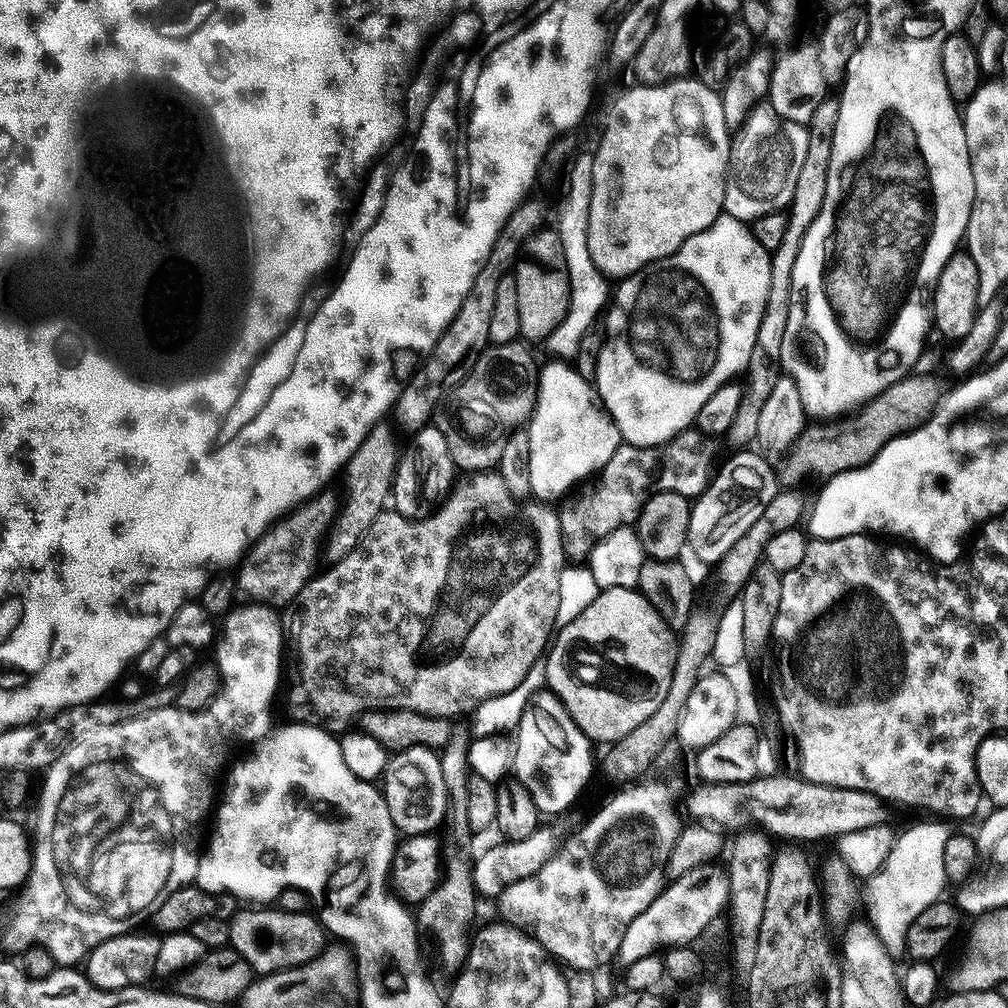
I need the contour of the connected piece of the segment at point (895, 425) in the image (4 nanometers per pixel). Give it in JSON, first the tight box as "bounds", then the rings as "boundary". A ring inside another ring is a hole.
{"bounds":[778,374,942,489],"boundary":[[[910,374],[886,390],[875,393],[855,410],[839,418],[809,423],[778,464],[778,480],[785,489],[795,489],[811,476],[827,478],[869,464],[894,438],[925,424],[940,404],[942,387],[932,376]]]}

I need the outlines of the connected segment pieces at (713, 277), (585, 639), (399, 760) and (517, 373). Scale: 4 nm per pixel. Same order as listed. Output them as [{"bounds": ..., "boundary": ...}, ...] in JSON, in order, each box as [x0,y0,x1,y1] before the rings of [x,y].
[{"bounds":[608,214,771,448],"boundary":[[[722,214],[706,230],[702,230],[694,238],[686,238],[686,242],[682,242],[682,246],[674,254],[656,260],[653,264],[647,264],[641,272],[620,280],[624,292],[633,294],[635,313],[632,316],[632,384],[628,384],[628,388],[620,388],[620,392],[628,392],[628,396],[620,396],[620,404],[612,404],[612,410],[608,413],[618,426],[621,441],[646,442],[649,448],[659,448],[660,445],[667,444],[679,432],[685,432],[695,425],[698,410],[702,410],[702,406],[708,401],[710,394],[714,394],[714,390],[718,390],[723,384],[733,383],[739,377],[736,375],[739,372],[741,375],[747,369],[754,342],[758,338],[758,322],[762,322],[762,314],[766,310],[766,293],[770,291],[771,261],[770,253],[752,237],[752,231],[745,221]]]},{"bounds":[543,588,676,746],"boundary":[[[636,588],[597,591],[594,602],[590,602],[574,622],[563,625],[555,633],[543,661],[548,688],[564,703],[563,711],[588,735],[589,740],[601,740],[604,746],[611,745],[645,723],[666,698],[676,658],[671,638],[659,613]]]},{"bounds":[382,748,449,837],"boundary":[[[411,748],[395,753],[384,767],[382,791],[397,833],[403,834],[405,837],[432,834],[437,831],[435,828],[440,823],[445,823],[449,806],[446,778],[442,778],[442,762],[433,749]]]},{"bounds":[434,342,536,474],"boundary":[[[513,342],[485,348],[467,376],[436,405],[434,426],[442,430],[442,438],[450,446],[450,458],[457,469],[465,468],[468,474],[495,469],[508,435],[531,417],[536,404],[536,382],[527,347],[527,343]]]}]

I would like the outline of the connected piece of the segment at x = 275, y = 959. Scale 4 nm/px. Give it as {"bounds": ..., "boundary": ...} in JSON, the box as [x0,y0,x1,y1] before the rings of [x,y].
{"bounds":[227,906,326,974],"boundary":[[[248,906],[237,911],[227,921],[228,944],[246,962],[256,974],[282,972],[287,968],[297,968],[320,955],[326,947],[324,925],[315,915],[308,916],[307,911],[282,912],[272,906]]]}

